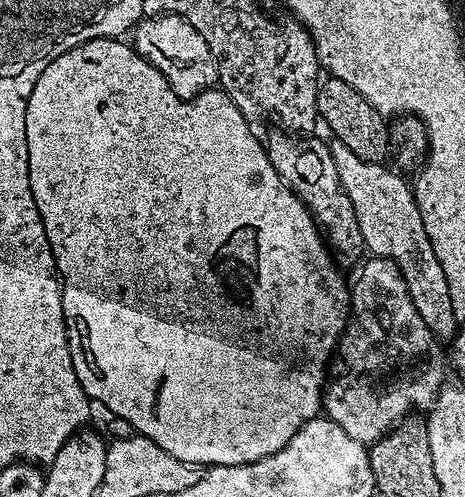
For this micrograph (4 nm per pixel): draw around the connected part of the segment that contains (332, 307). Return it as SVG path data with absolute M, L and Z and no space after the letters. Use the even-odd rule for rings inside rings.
M119 41L115 46L118 47L110 53L103 52L100 48L101 45L84 42L73 56L63 56L58 61L48 64L48 68L44 68L42 78L48 80L49 78L70 77L70 86L54 86L51 90L44 91L43 94L41 92L30 94L26 109L28 180L36 191L40 220L44 224L44 232L48 236L48 244L52 248L54 269L58 271L62 283L62 307L66 321L66 335L78 383L84 388L87 398L93 400L97 405L99 402L100 405L107 406L116 417L123 418L134 429L131 431L160 444L160 448L164 448L164 452L170 453L171 456L176 456L176 460L184 460L188 464L200 464L203 468L209 468L211 466L239 466L267 458L280 452L280 448L284 448L284 444L288 444L288 440L292 440L292 436L296 436L300 427L308 420L319 417L320 411L323 409L323 389L328 378L326 364L330 360L330 354L332 358L335 353L339 338L348 321L348 315L351 313L351 291L348 289L348 282L346 284L345 280L342 279L342 274L338 271L339 263L336 261L335 255L328 249L321 231L314 223L314 218L307 210L306 205L280 180L276 168L272 168L272 164L268 160L263 139L250 134L251 123L241 114L240 108L232 102L225 91L221 88L211 88L191 98L190 101L180 99L169 86L165 76L148 60L142 58L129 41Z

